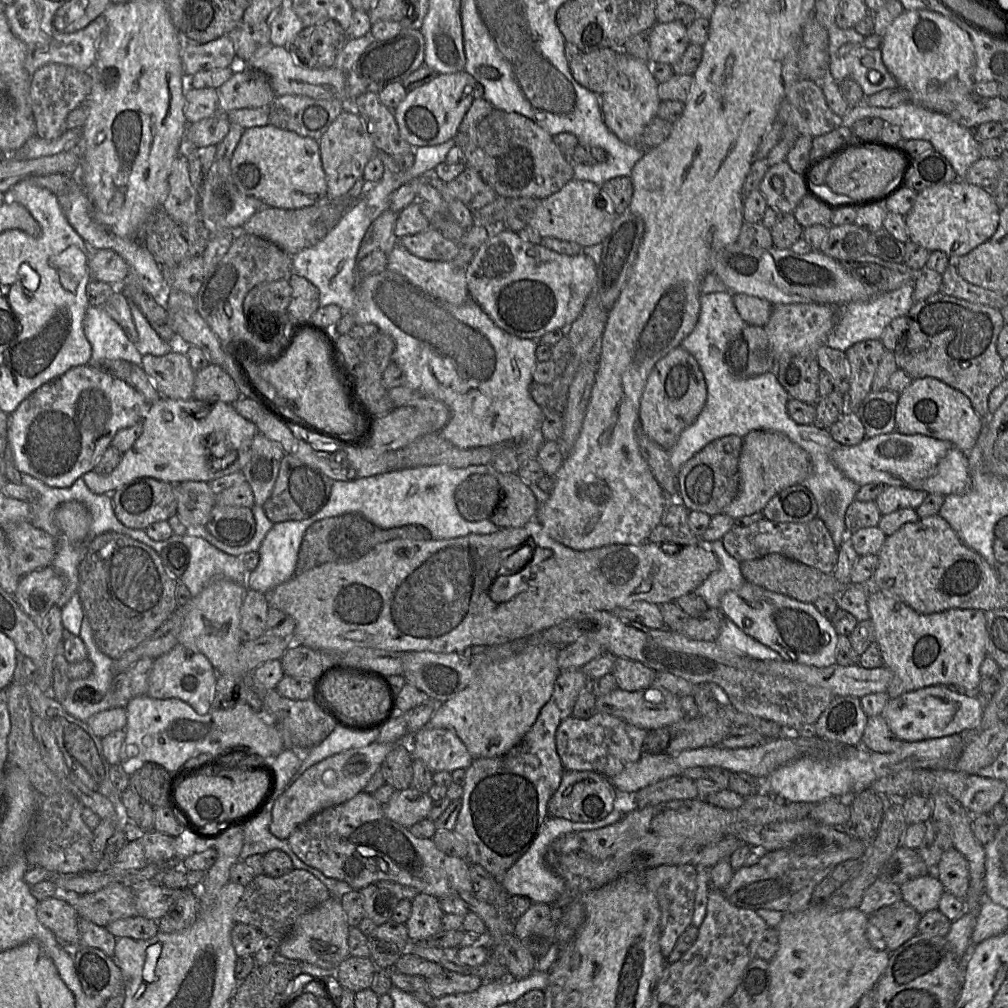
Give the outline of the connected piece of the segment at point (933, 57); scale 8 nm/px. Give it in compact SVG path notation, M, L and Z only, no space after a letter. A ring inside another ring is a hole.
M904 10L888 27L881 44L882 61L896 80L898 87L906 89L912 103L927 109L950 113L973 93L975 51L969 35L942 15L928 10Z

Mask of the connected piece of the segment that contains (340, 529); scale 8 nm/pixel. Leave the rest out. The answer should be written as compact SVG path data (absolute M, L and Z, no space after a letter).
M346 513L323 518L314 522L306 530L295 568L295 576L327 562L343 562L358 559L379 543L393 539L427 540L430 533L422 525L403 525L393 528L381 528L359 513Z

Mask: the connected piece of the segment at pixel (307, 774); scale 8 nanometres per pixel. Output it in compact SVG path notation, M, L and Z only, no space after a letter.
M375 741L365 747L342 751L308 768L274 800L270 832L279 839L287 840L300 824L313 815L326 808L340 805L364 791L395 745Z

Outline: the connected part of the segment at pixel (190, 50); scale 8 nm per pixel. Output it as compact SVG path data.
M229 35L203 44L190 44L182 40L181 61L186 78L203 70L235 66L235 56Z

